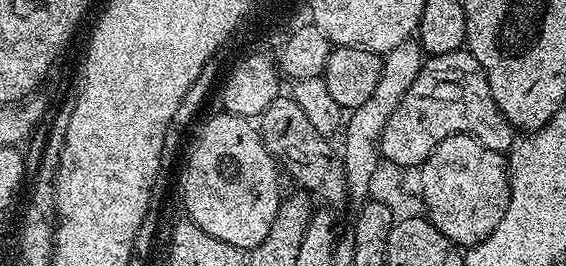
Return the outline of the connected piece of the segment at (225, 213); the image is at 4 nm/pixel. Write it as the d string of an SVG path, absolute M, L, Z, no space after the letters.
M217 111L202 123L185 157L181 193L185 196L188 220L203 227L207 235L231 243L231 247L253 249L267 239L267 231L271 231L283 200L277 173L278 162L261 142L258 126L248 117Z

